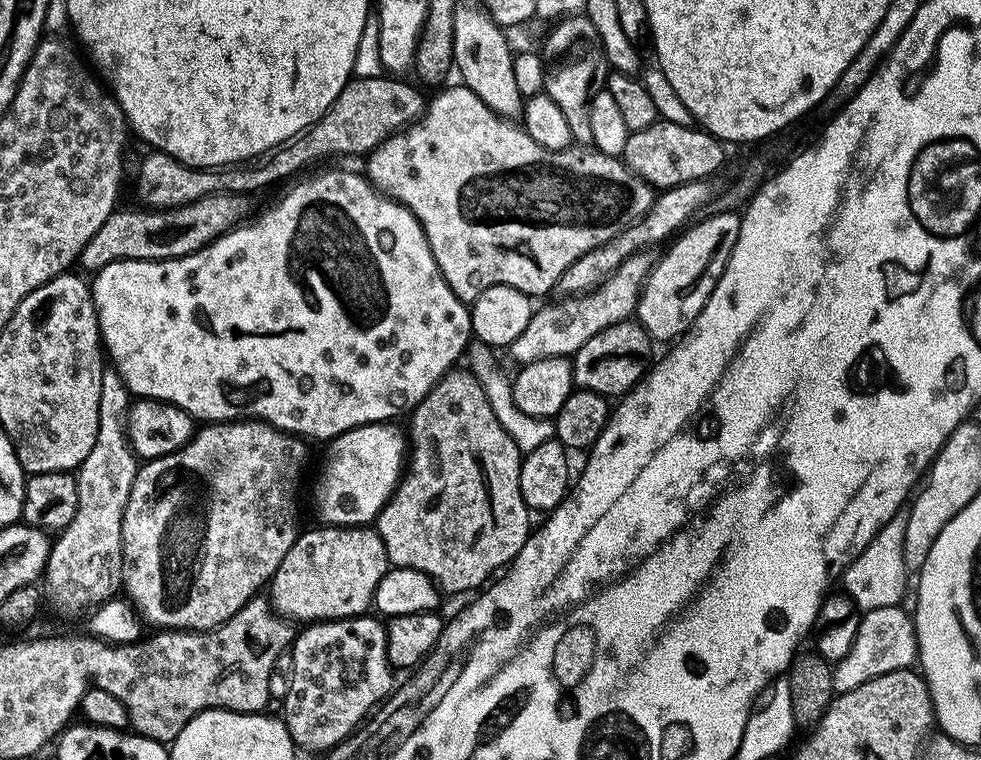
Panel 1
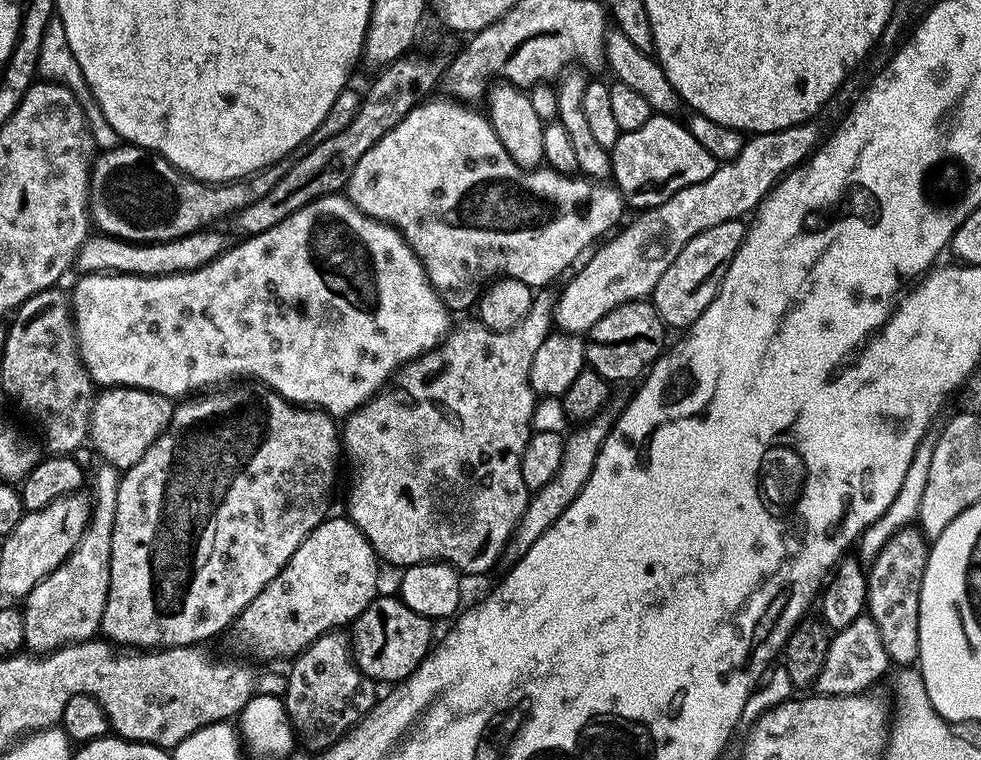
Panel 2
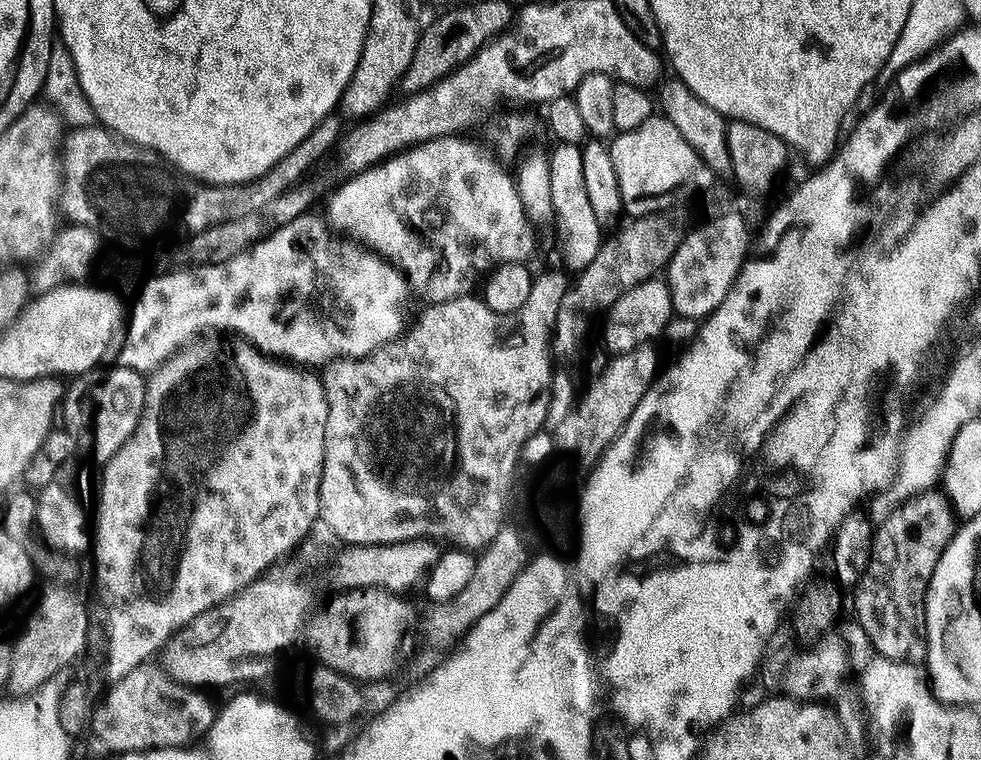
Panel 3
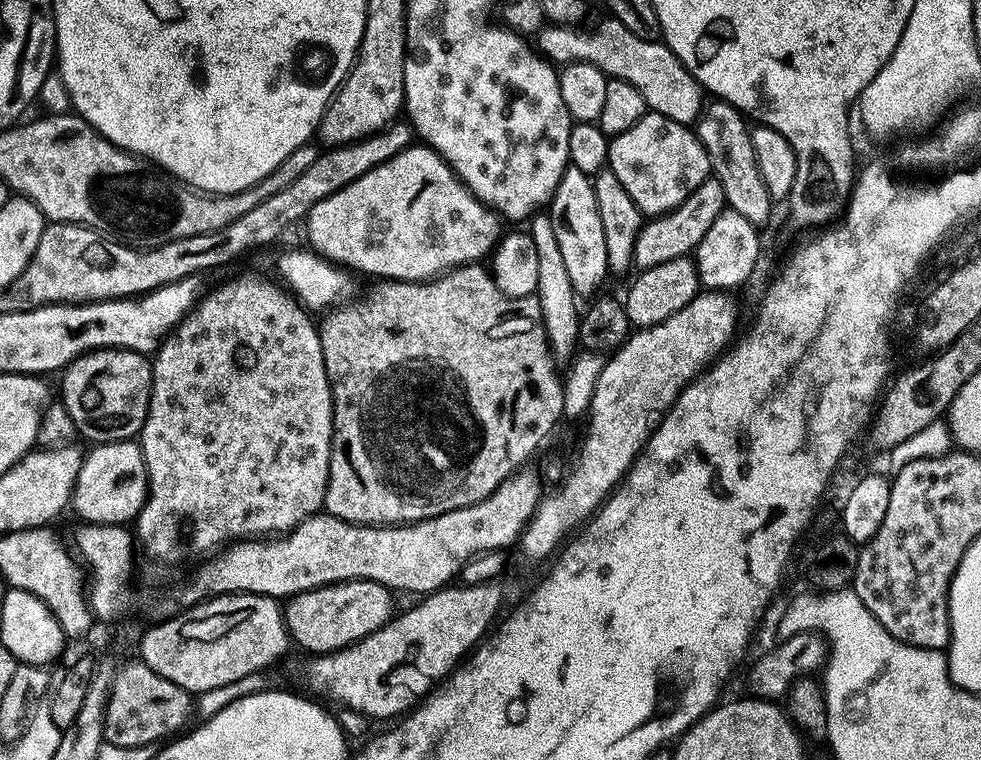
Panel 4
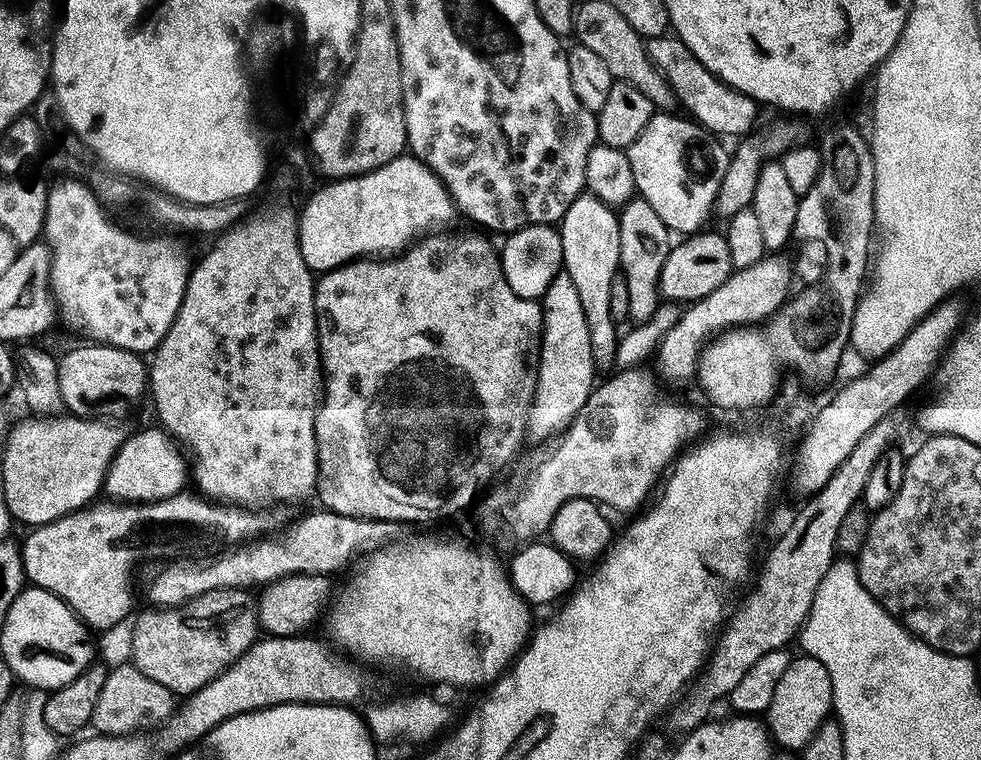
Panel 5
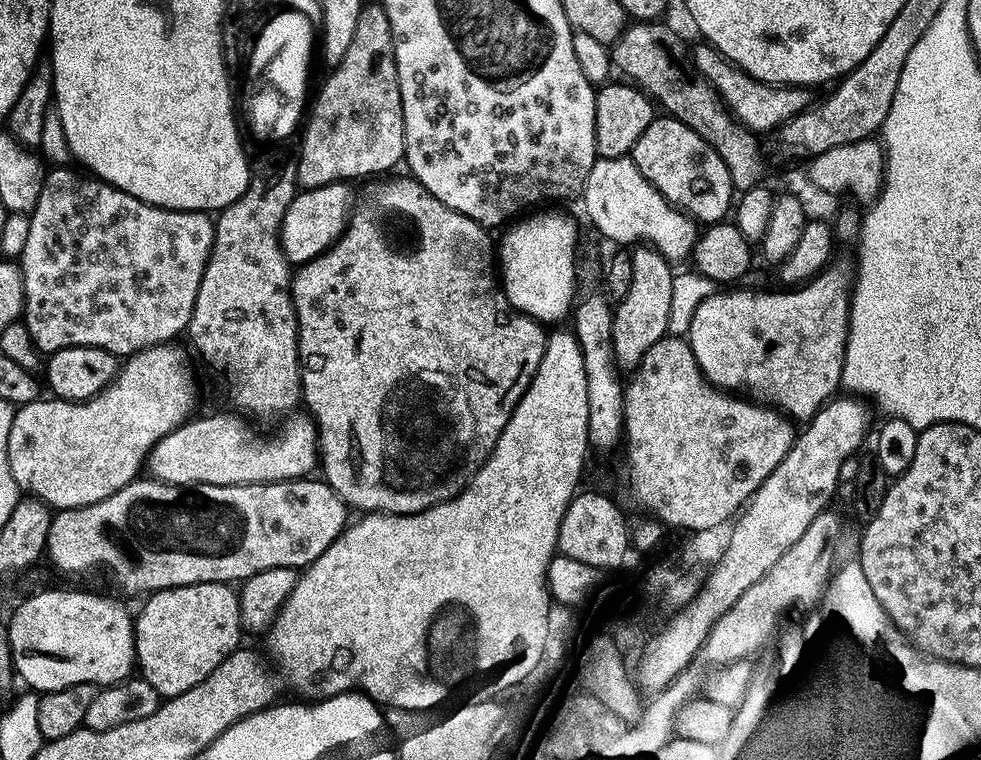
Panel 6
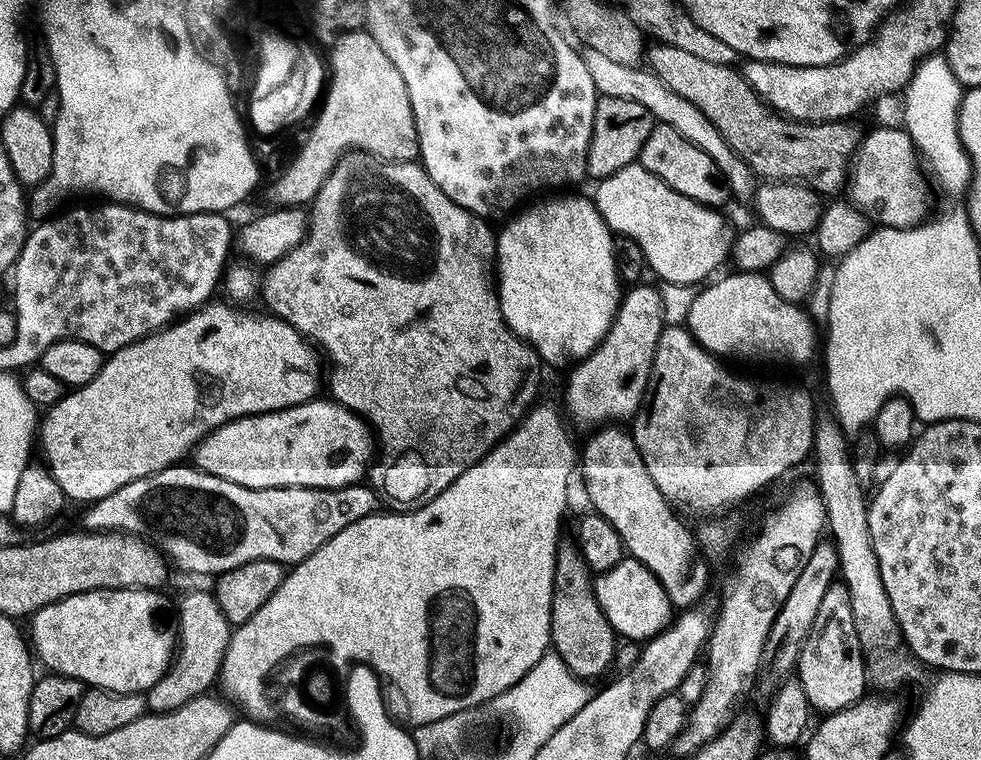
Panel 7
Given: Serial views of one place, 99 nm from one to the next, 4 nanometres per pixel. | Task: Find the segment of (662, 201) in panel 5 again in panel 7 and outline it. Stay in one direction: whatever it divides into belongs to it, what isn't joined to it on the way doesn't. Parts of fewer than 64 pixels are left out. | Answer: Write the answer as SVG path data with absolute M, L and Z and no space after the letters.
M656 124L650 130L650 138L640 151L638 161L642 167L657 175L667 186L672 187L678 194L684 194L694 202L704 204L706 207L719 209L724 199L729 199L730 193L721 176L718 166L714 166L714 158L710 154L698 150L694 142L686 142L678 130L665 124Z

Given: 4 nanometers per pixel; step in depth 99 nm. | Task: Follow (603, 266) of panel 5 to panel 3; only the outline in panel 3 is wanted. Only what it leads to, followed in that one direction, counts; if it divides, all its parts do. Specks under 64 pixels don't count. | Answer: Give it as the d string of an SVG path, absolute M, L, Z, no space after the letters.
M557 143L553 152L547 153L550 170L550 198L554 206L554 225L556 236L560 239L560 252L564 255L563 267L569 273L579 274L593 262L602 243L602 226L594 218L594 209L590 206L586 185L582 175L582 156L575 144Z

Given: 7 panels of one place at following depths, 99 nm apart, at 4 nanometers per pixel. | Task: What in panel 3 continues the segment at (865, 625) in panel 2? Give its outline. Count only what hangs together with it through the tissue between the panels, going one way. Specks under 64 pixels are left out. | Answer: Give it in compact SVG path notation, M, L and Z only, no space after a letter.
M849 622L844 628L844 636L840 630L833 630L814 644L809 644L796 657L787 661L787 667L782 675L783 691L795 700L814 700L817 702L831 701L831 696L839 697L852 664L856 670L862 670L874 653L870 638L866 638L866 630L855 622Z

